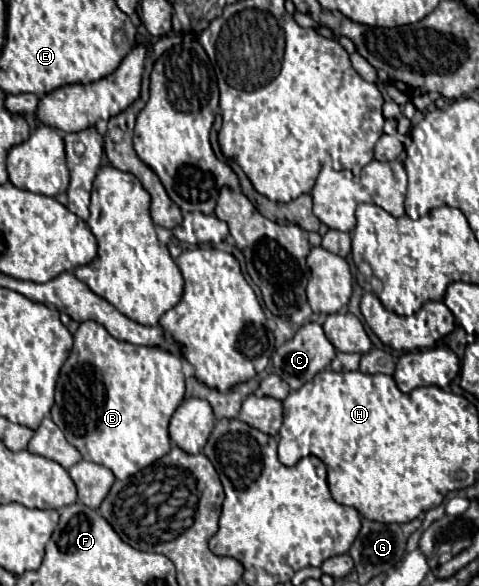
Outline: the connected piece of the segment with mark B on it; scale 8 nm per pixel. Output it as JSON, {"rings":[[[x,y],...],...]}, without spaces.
{"rings":[[[83,321],[73,335],[73,351],[61,367],[57,379],[51,419],[85,461],[105,465],[115,473],[117,479],[127,479],[169,453],[171,439],[167,427],[171,415],[183,401],[183,393],[185,379],[181,371],[181,357],[161,347],[145,347],[119,341],[111,337],[107,329],[97,321]]]}

